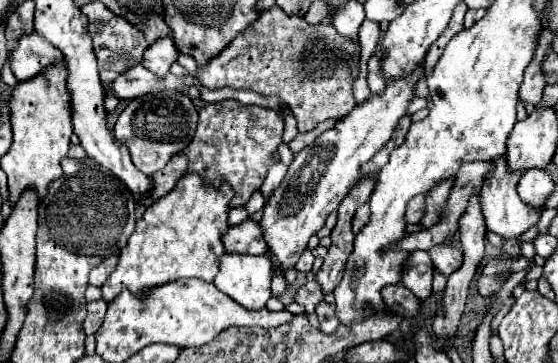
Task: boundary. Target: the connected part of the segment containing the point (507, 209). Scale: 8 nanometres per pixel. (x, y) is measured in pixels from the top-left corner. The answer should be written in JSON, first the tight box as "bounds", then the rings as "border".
{"bounds":[480,157,542,261],"border":[[[496,157],[492,159],[496,161],[496,173],[492,173],[492,177],[488,177],[488,181],[484,183],[484,189],[482,189],[482,195],[480,195],[480,205],[482,205],[482,213],[486,217],[486,227],[494,233],[498,233],[504,241],[502,241],[502,251],[506,253],[506,257],[502,257],[504,261],[506,259],[518,259],[522,253],[520,253],[520,235],[526,233],[530,227],[534,227],[542,215],[540,209],[532,209],[530,205],[526,205],[520,197],[518,197],[518,191],[516,191],[516,185],[520,181],[520,175],[522,173],[508,173],[508,169],[504,169],[504,165],[508,165],[504,161],[504,157]]]}

